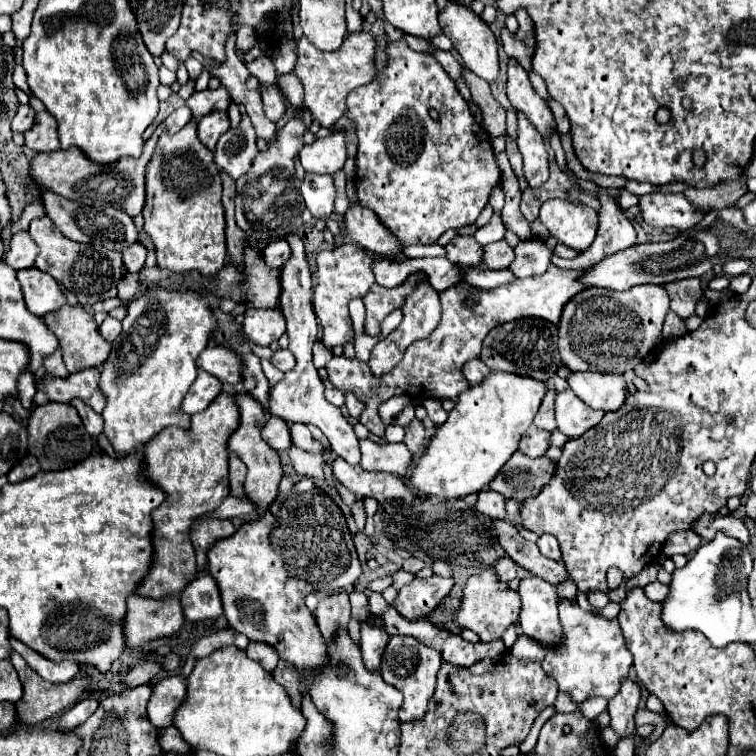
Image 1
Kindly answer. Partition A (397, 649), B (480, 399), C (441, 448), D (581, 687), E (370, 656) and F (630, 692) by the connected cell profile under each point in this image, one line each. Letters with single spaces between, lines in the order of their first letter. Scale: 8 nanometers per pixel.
A
B C
D
E
F

